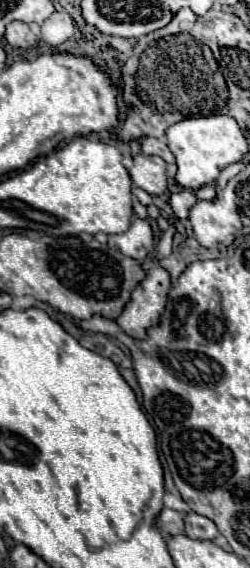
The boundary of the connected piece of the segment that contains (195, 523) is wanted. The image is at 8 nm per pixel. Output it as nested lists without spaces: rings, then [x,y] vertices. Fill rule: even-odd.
[[[188,513],[184,517],[184,523],[186,523],[186,535],[190,539],[214,541],[220,535],[220,531],[216,529],[216,525],[208,517],[202,517],[198,513]]]

